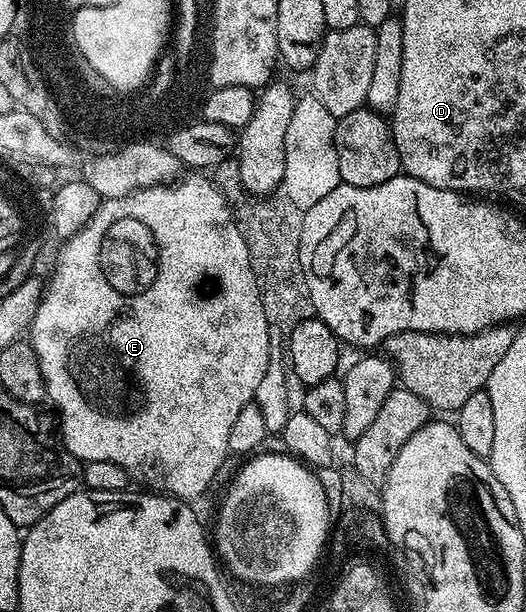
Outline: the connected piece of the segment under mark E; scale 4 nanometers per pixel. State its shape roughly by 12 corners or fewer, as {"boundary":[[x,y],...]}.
{"boundary":[[211,176],[101,200],[30,344],[77,462],[202,496],[270,326]]}

